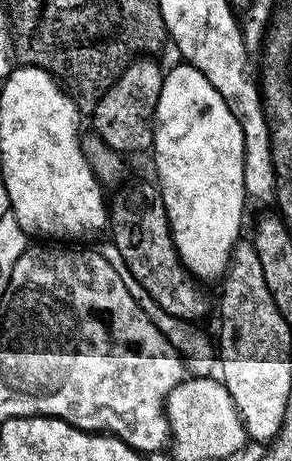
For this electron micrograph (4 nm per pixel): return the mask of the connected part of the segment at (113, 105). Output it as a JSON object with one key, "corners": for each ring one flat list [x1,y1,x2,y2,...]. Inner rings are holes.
{"corners":[[143,57,127,68,117,79,103,98,98,100,96,109,92,112,92,130,111,149,122,153,129,151,147,151,153,144,153,127,151,116,156,112,159,93,162,91,164,72,155,62,156,60]]}

